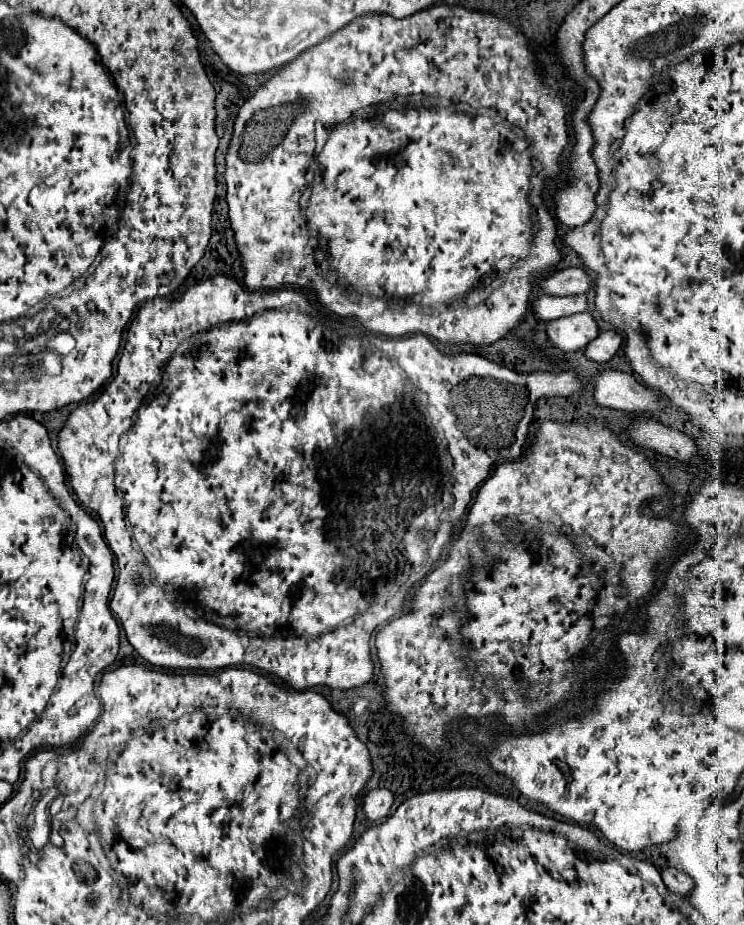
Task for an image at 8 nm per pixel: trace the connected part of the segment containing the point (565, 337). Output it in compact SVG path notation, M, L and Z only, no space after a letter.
M576 313L548 323L548 339L562 351L582 351L600 333L590 313Z

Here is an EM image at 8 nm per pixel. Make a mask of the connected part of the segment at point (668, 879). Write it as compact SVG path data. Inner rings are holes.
M666 867L666 869L660 871L660 875L662 875L664 885L666 885L670 891L674 891L674 893L678 893L678 895L682 895L682 897L686 897L686 895L690 893L690 889L692 889L692 879L690 879L686 873L682 873L682 871L674 869L674 867Z

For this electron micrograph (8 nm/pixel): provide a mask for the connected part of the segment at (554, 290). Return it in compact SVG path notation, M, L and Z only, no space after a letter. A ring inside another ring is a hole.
M562 269L542 279L540 287L548 295L578 295L592 287L592 277L584 269Z

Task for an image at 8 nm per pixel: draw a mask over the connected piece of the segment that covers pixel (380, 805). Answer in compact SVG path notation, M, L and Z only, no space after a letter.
M372 789L362 797L362 807L368 819L378 821L388 817L392 801L394 801L394 795L388 789Z

